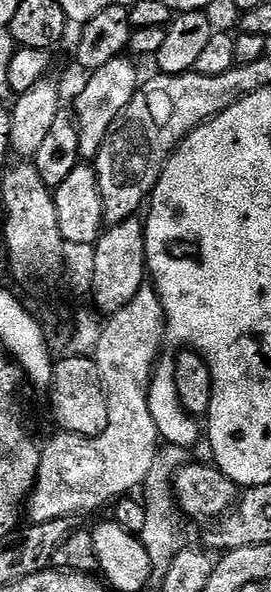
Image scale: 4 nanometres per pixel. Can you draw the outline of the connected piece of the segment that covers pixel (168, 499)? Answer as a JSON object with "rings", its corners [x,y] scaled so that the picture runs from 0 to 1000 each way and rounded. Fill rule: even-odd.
{"rings":[[[613,750],[583,757],[572,782],[557,782],[557,796],[542,802],[528,821],[535,846],[528,858],[542,863],[542,883],[528,883],[513,902],[517,914],[542,927],[554,948],[565,953],[565,966],[605,971],[638,954],[661,936],[686,926],[683,900],[668,895],[675,868],[653,858],[653,843],[638,838],[638,807],[649,806],[657,792],[686,784],[686,760],[661,753]]]}

